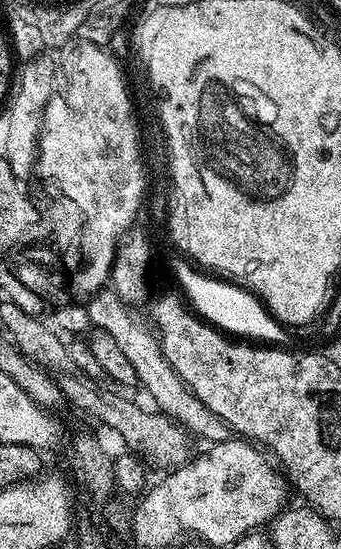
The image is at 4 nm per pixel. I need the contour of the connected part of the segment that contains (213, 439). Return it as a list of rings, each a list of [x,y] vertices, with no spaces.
[[[103,289],[96,292],[89,296],[85,308],[91,324],[99,331],[111,334],[116,340],[116,346],[128,356],[128,362],[131,363],[132,369],[136,369],[136,377],[141,390],[144,389],[150,394],[150,399],[154,402],[151,404],[157,410],[170,419],[177,420],[193,436],[199,435],[202,439],[210,439],[211,444],[222,443],[231,438],[230,426],[220,417],[216,417],[216,413],[212,413],[212,409],[208,409],[208,405],[204,405],[204,401],[200,401],[200,397],[196,397],[196,393],[192,389],[188,389],[188,385],[178,376],[176,369],[172,369],[172,365],[168,365],[168,357],[164,357],[162,347],[152,334],[151,328],[149,326],[146,328],[133,315],[135,312],[132,307],[122,301],[115,291]]]

